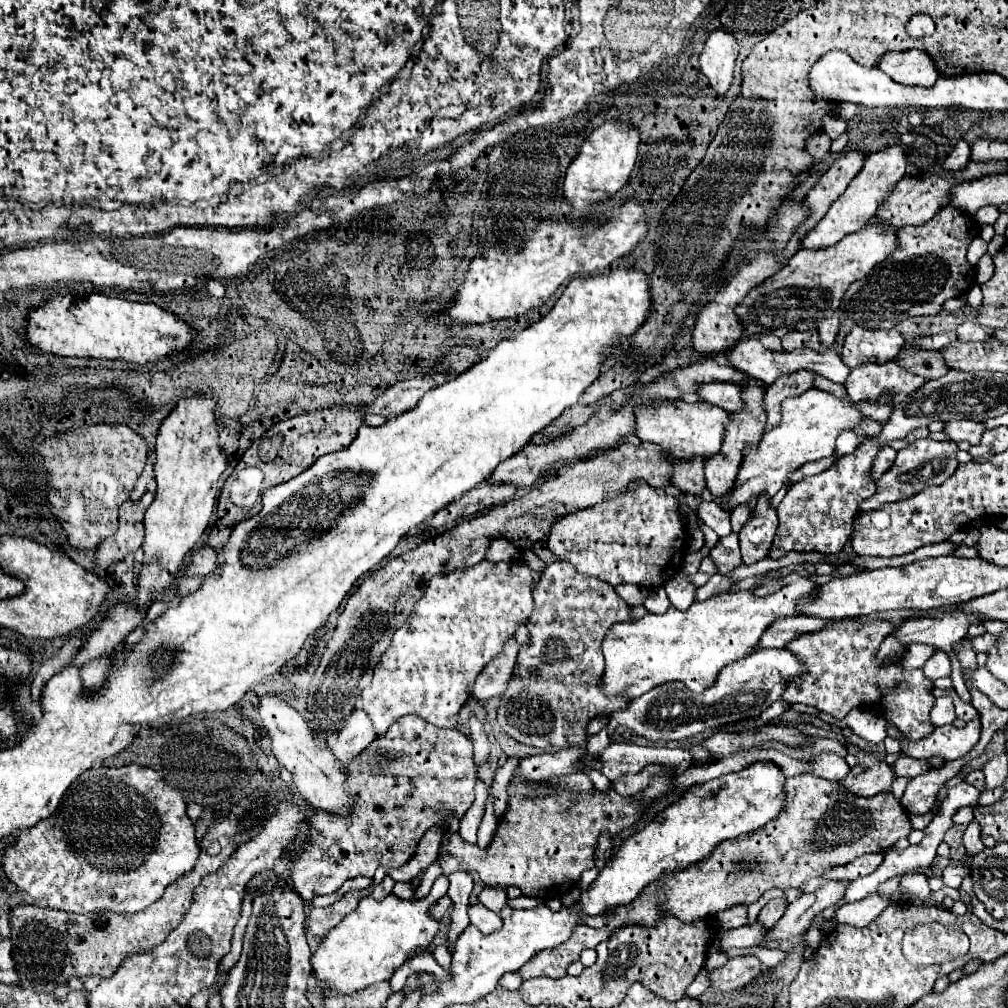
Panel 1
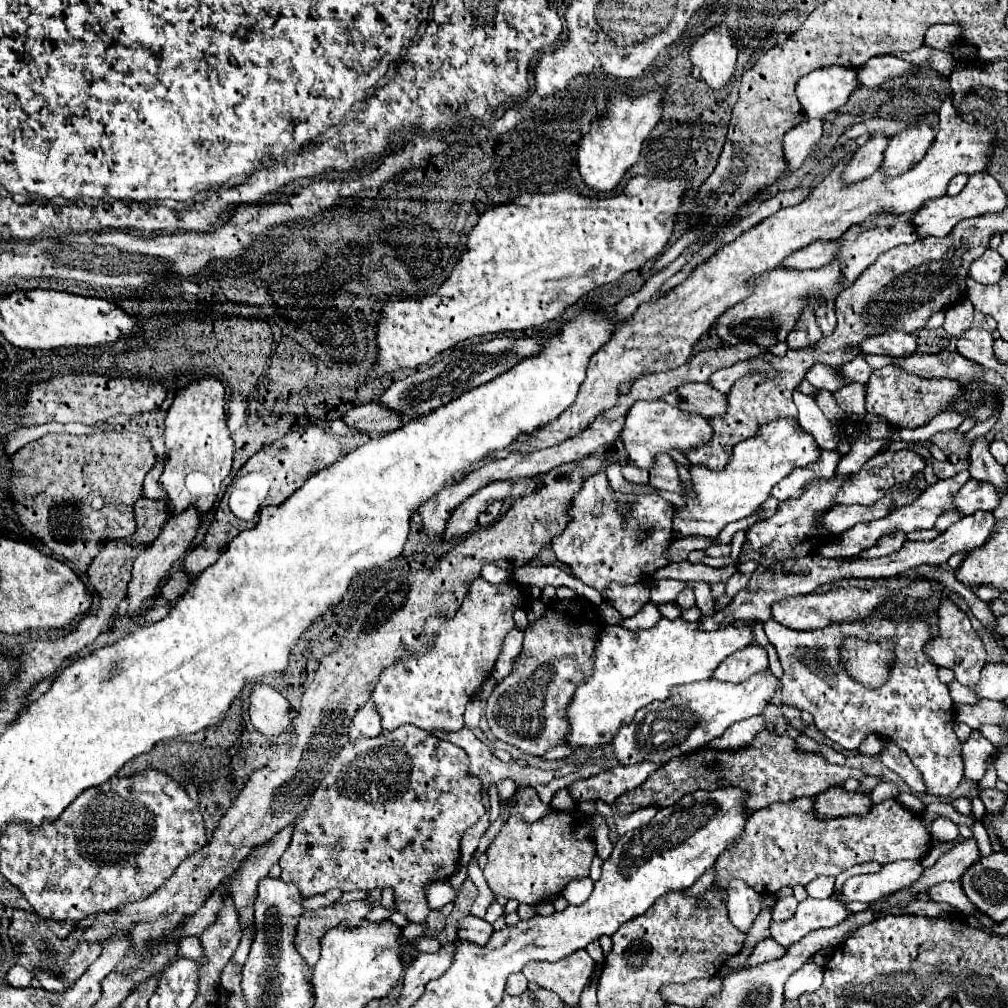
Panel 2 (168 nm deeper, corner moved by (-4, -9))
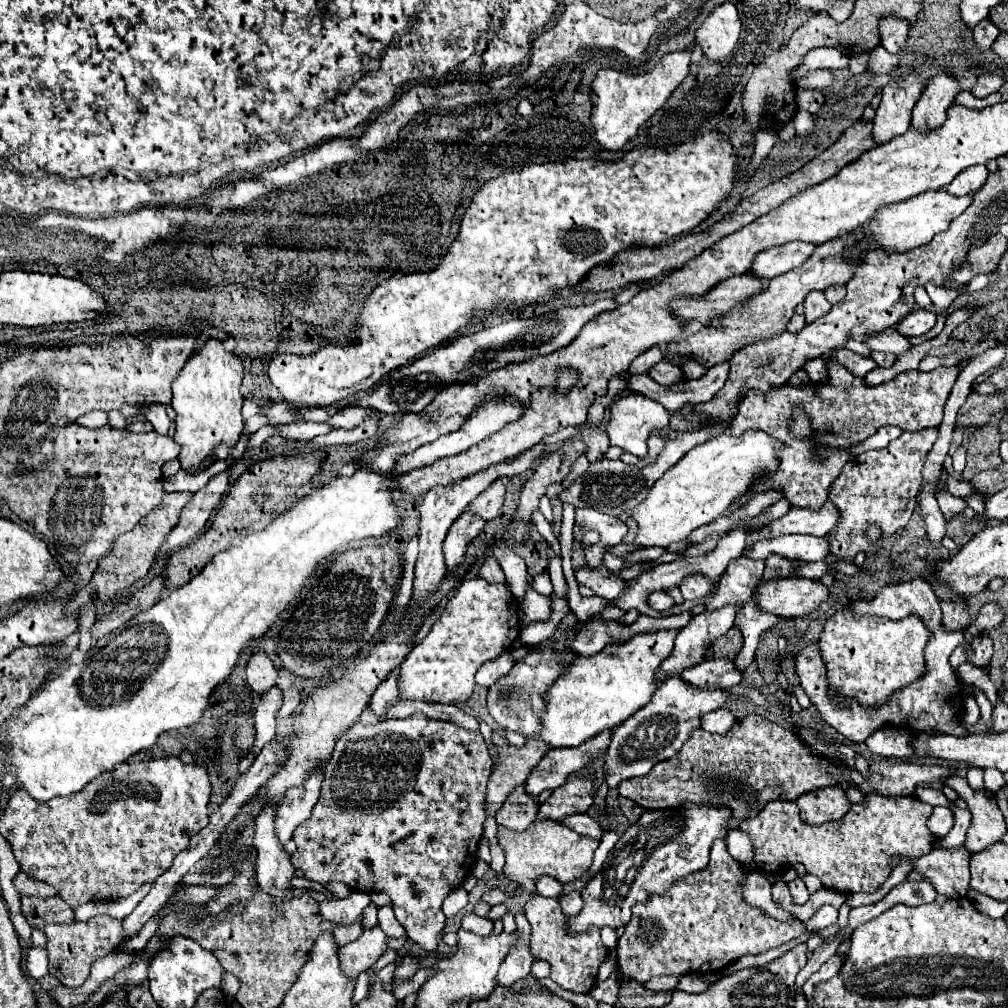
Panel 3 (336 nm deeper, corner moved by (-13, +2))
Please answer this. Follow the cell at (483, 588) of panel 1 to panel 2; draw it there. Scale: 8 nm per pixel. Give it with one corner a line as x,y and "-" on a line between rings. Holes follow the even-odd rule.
477,579
469,587
455,617
431,617
425,633
435,639
435,645
425,655
407,657
397,667
383,671
381,681
373,691
371,701
381,713
383,729
391,731
405,723
417,725
425,731
461,729
465,725
463,713
467,701
491,675
503,639
515,627
513,611
519,603
525,603
521,585
511,581
491,585
485,579

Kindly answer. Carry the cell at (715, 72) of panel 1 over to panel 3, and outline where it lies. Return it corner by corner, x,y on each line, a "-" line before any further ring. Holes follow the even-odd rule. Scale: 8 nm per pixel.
726,2
714,8
714,12
702,22
702,26
696,30
696,42
702,46
706,58
722,62
734,52
740,28
742,22
736,6

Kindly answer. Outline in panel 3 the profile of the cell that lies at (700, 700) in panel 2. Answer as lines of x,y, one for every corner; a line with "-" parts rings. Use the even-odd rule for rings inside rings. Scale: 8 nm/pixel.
672,676
662,682
662,688
654,694
650,704
638,712
638,716
632,716
630,720
622,722
618,728
614,728
608,754
606,754
606,784
610,790
618,786
618,782
634,776
646,776
650,768
660,762
668,760
678,754
680,746
688,740
688,736
700,728
702,716
724,708
730,702
730,692
722,688
696,688
688,682
684,682
680,676

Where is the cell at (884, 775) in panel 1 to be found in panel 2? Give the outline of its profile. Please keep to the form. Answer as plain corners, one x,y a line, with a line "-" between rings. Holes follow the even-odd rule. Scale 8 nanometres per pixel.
831,787
813,799
813,815
817,819
849,817
849,815
867,815
871,809
869,795
847,793
841,787

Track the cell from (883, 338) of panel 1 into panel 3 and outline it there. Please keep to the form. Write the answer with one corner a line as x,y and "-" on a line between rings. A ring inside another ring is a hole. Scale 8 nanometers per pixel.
914,310
896,326
896,332
902,336
922,336
936,324
936,314
928,310

